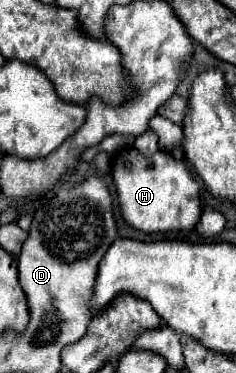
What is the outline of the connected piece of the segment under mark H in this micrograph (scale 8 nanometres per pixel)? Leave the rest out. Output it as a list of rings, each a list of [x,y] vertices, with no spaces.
[[[125,148],[113,158],[113,182],[125,222],[145,234],[151,232],[191,232],[201,218],[199,184],[187,166],[167,152],[141,158],[135,148]]]

